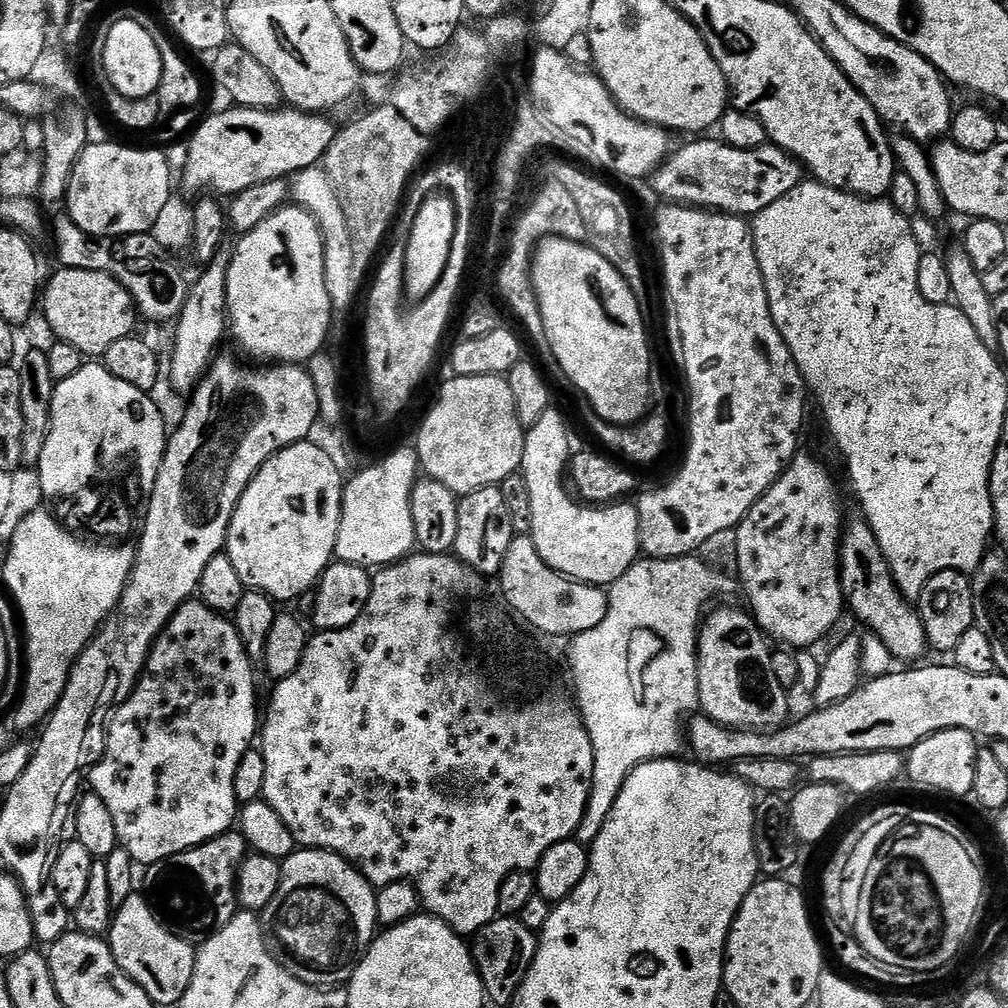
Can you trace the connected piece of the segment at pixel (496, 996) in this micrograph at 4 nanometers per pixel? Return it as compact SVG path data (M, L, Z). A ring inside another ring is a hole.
M497 915L495 920L482 926L482 930L478 930L476 935L471 937L472 957L482 978L484 995L491 1003L493 1000L496 1004L511 1005L513 998L516 997L518 986L522 986L534 962L537 943L537 933L522 926L520 919L514 916Z

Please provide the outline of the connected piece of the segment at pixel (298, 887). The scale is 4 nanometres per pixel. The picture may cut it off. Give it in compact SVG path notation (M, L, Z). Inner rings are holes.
M319 848L297 850L280 865L278 894L270 898L270 906L263 910L262 927L268 947L299 980L317 986L344 986L377 935L376 892L357 868L335 852L321 852Z

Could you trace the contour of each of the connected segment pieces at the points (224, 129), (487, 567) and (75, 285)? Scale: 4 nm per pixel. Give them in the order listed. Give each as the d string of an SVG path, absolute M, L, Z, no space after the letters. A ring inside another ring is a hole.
M233 106L225 113L211 113L206 116L197 126L192 141L188 140L186 144L188 154L182 164L184 188L188 192L196 192L195 194L215 194L220 198L231 198L256 184L284 180L307 168L317 167L338 131L337 125L332 125L327 115L302 112L291 106L284 106L279 110Z
M499 486L474 490L468 496L459 497L458 506L458 538L454 555L468 568L479 572L481 577L495 577L506 558L506 550L510 550L510 542L514 535L510 509L502 499Z
M57 267L42 288L42 312L55 339L74 346L86 358L102 358L118 338L133 335L138 321L136 301L110 274L98 270Z

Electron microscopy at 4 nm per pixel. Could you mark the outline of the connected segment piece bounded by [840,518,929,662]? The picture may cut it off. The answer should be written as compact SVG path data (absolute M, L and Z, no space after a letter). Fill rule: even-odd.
M857 518L843 525L842 535L840 537L840 585L844 591L844 599L850 612L853 612L862 623L868 627L867 631L876 636L890 650L890 654L897 661L908 660L904 662L916 662L923 652L929 651L926 630L920 621L920 613L915 607L910 605L909 597L901 594L900 587L894 582L890 566L878 546L878 538L874 530L863 518Z

